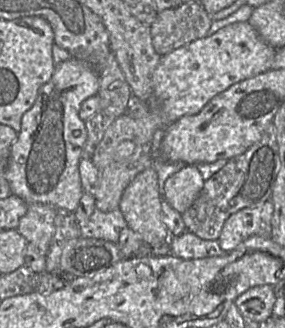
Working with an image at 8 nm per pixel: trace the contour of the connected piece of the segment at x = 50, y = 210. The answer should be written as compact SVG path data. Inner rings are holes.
M41 203L28 204L28 211L17 227L29 244L36 247L40 254L47 255L55 233L57 209Z

